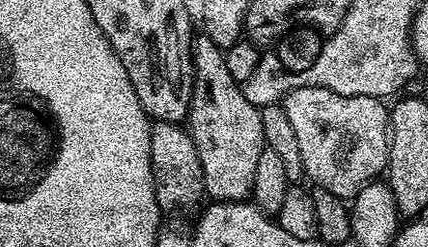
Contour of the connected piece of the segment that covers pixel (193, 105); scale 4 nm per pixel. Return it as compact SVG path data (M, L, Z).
M202 33L193 40L192 58L194 61L194 92L190 98L188 130L200 153L202 166L202 185L207 196L219 203L240 203L251 198L256 177L256 165L260 162L260 153L266 147L262 112L244 97L241 86L228 73L223 48L216 46L206 34Z

